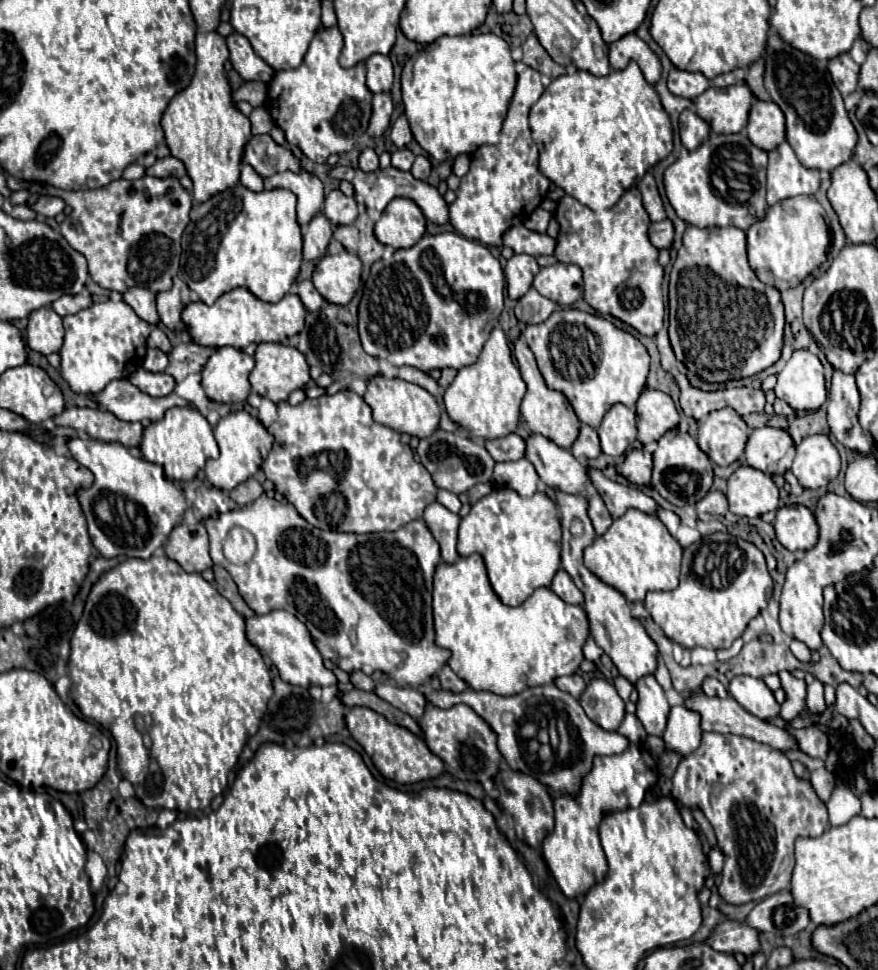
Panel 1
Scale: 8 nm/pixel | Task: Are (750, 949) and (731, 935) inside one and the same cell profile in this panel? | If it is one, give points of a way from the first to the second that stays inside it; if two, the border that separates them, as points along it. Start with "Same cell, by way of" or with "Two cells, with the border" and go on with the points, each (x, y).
Same cell, by way of (744, 929), (737, 931)

